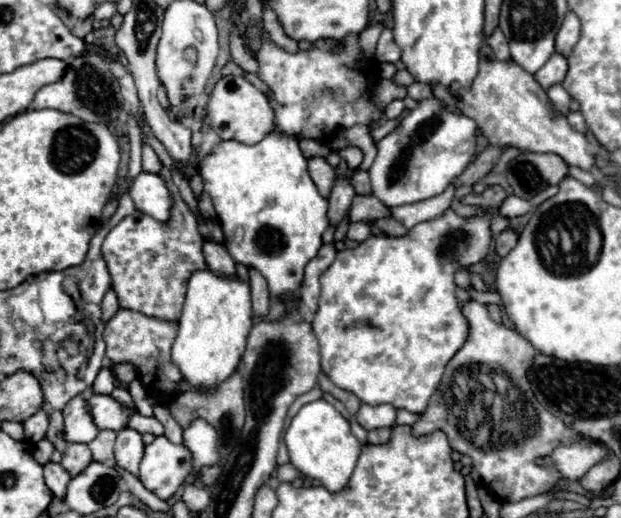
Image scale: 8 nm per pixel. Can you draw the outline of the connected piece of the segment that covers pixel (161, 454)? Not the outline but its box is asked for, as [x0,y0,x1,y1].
[139,436,191,500]

